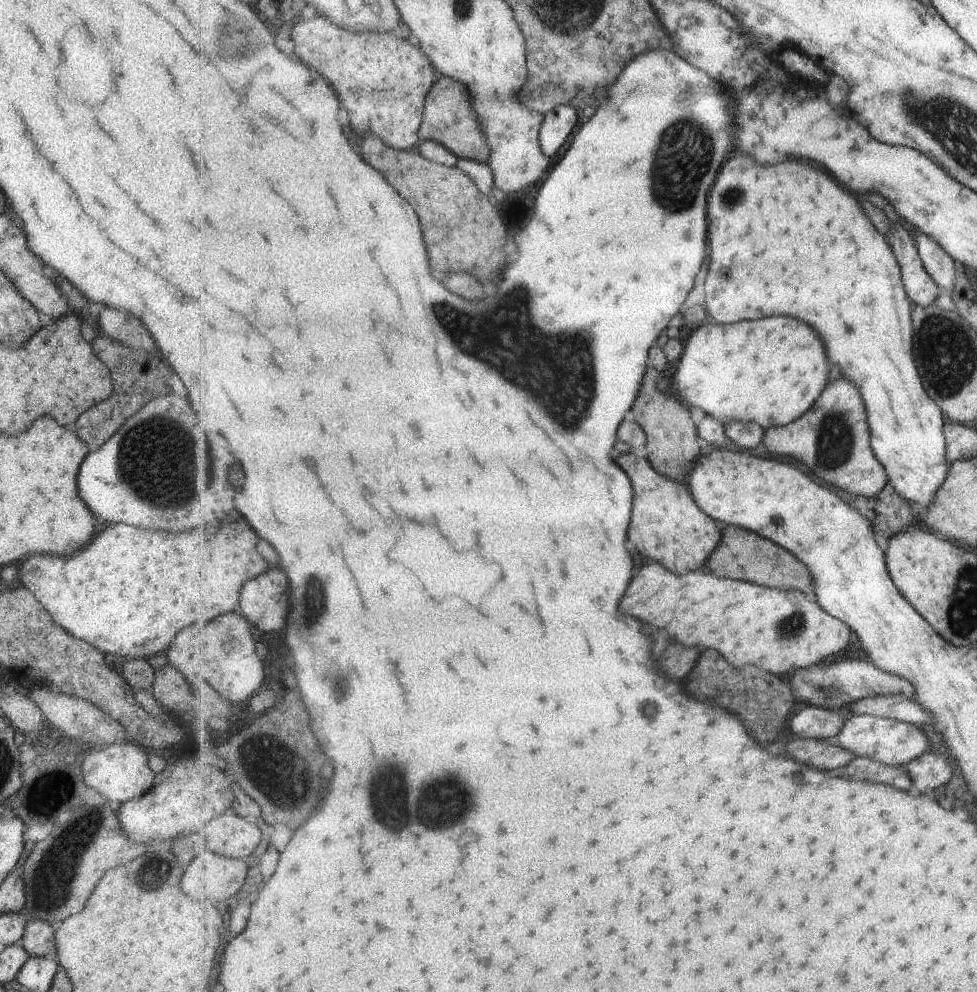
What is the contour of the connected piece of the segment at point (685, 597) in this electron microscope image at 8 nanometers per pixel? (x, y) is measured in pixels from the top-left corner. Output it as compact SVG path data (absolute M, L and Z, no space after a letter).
M656 562L633 576L621 600L621 612L665 630L673 642L683 646L713 648L735 668L759 666L787 679L796 669L810 668L843 653L854 632L803 592L724 578L707 569L679 578Z

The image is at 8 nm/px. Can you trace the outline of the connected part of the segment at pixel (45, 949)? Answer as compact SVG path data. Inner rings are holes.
M39 919L26 921L19 944L29 957L44 957L56 952L54 941L55 926Z

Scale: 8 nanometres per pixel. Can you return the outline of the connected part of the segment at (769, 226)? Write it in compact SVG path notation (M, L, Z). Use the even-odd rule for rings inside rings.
M737 154L733 156L725 166L723 166L723 172L719 172L719 180L715 182L715 188L711 190L711 204L709 204L709 216L711 216L711 266L709 266L709 276L707 276L707 282L705 282L705 307L706 310L715 318L715 322L719 324L735 324L735 322L741 322L741 320L755 320L755 318L765 318L765 316L777 316L777 314L787 314L787 316L793 316L793 318L799 318L807 324L811 324L819 336L823 336L823 342L825 342L825 348L827 348L827 356L831 360L831 364L839 366L843 370L843 374L855 382L855 386L859 386L859 392L863 396L863 402L867 404L867 422L870 425L870 434L871 434L871 446L873 446L873 452L877 456L877 460L883 464L883 467L886 469L887 475L890 478L891 485L895 488L895 491L902 496L904 499L911 502L917 502L926 508L933 502L935 493L938 492L939 488L942 487L943 482L948 475L948 470L950 463L947 458L947 441L946 441L946 423L947 418L945 413L942 411L942 408L939 408L939 405L930 397L930 394L926 391L926 388L923 386L922 376L920 375L920 369L918 364L915 364L915 358L913 358L913 342L916 342L916 339L913 340L913 334L917 336L916 326L914 324L913 315L913 301L910 299L908 292L906 291L906 286L902 277L902 265L899 264L898 257L895 256L894 249L890 245L890 241L887 240L885 236L875 225L874 222L871 222L870 217L867 218L866 212L863 210L863 207L860 205L860 202L857 202L855 196L851 196L843 186L837 184L835 178L831 178L829 174L809 166L807 162L803 160L791 160L791 162L783 162L783 164L777 164L777 166L759 166L753 158L749 156L743 156L743 154Z

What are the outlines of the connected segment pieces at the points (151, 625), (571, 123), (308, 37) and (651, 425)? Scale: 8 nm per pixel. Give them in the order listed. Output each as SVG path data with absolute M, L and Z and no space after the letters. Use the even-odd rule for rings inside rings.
M235 518L227 520L227 524L221 528L219 536L215 536L215 538L207 538L207 534L205 534L205 538L199 538L199 534L193 534L193 532L185 532L185 534L145 532L141 528L131 528L131 526L123 523L111 523L110 526L105 527L101 534L97 534L87 546L84 546L69 557L59 557L48 555L47 553L35 553L29 556L16 570L16 578L20 584L23 584L23 587L31 592L40 606L43 606L44 610L48 612L51 620L64 631L67 631L69 635L74 636L76 639L84 640L103 654L115 654L115 656L125 658L125 660L147 660L148 657L165 652L169 648L173 636L183 626L189 626L193 622L211 622L213 618L217 618L221 614L227 614L227 612L233 612L233 610L235 612L241 610L239 608L241 603L239 596L241 596L243 585L253 580L253 578L257 578L257 576L263 574L269 568L269 564L265 562L265 558L257 550L257 540L259 540L257 532L249 524L245 524L245 520L235 520Z
M562 105L545 115L540 140L543 152L553 158L573 136L580 112L574 106Z
M317 18L313 22L299 22L293 30L293 42L297 44L295 54L315 70L319 56L319 72L323 72L323 76L331 80L333 88L339 92L343 100L343 106L349 112L355 112L355 116L351 116L351 128L357 134L375 134L385 144L391 144L391 147L400 151L417 149L422 142L420 128L425 118L426 98L438 77L436 68L420 47L417 48L411 42L397 38L395 34L351 34L323 18Z
M649 368L639 398L632 408L634 420L648 435L647 459L654 465L654 468L665 474L667 478L686 482L693 465L701 454L701 446L697 442L699 440L697 427L687 406L675 400L673 396L665 396L657 388L655 378L659 378L659 372L655 368Z

